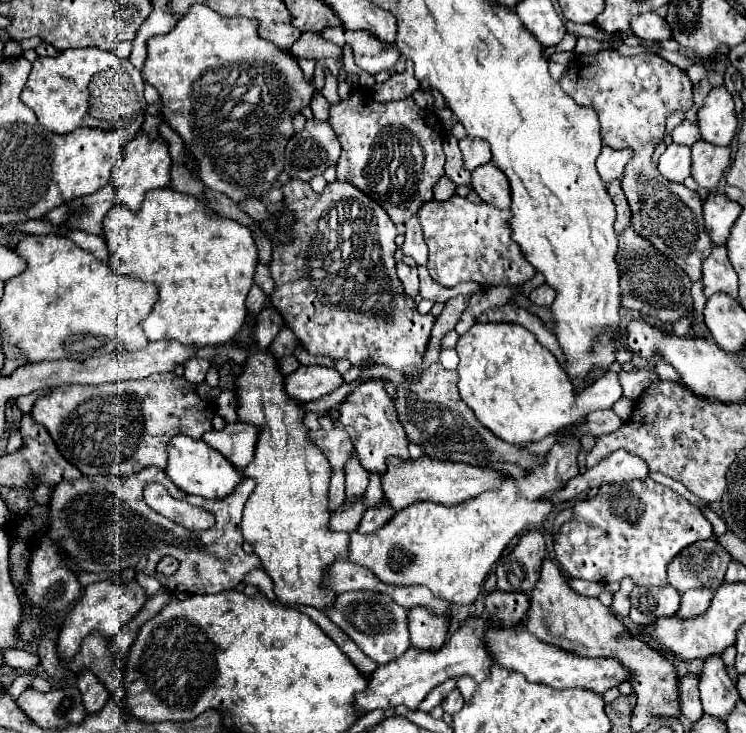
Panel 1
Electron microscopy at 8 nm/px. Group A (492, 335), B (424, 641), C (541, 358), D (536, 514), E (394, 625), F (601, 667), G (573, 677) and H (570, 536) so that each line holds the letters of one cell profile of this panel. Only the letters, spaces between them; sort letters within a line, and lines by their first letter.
A C
B
D
E
F G
H

